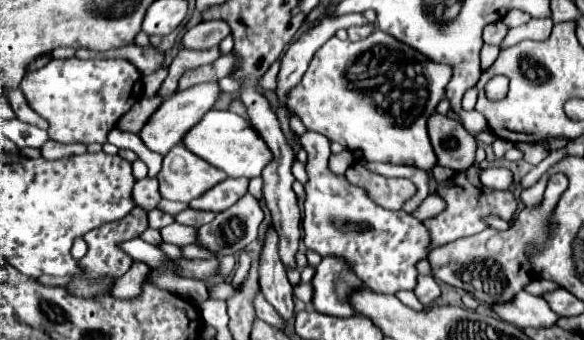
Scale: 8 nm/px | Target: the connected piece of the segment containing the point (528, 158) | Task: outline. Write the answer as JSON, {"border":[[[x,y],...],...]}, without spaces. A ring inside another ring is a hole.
{"border":[[[517,144],[517,148],[523,152],[523,160],[533,166],[545,158],[545,148],[539,144]]]}

